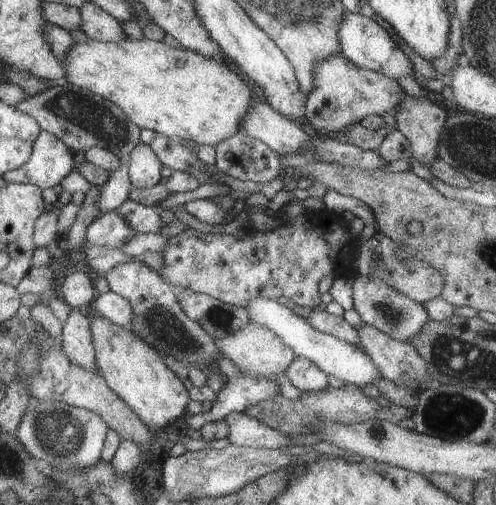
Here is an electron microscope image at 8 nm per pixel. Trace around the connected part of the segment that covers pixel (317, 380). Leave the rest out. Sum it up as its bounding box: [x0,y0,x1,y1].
[285,356,327,391]

